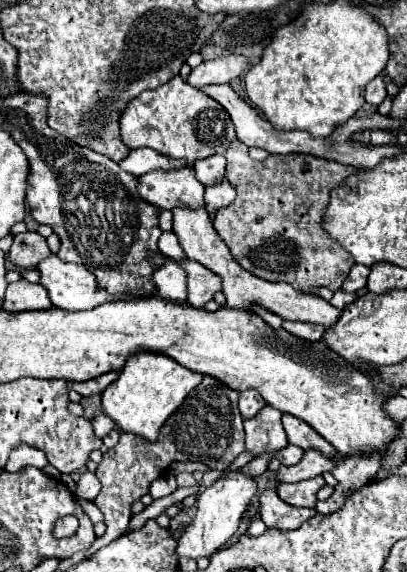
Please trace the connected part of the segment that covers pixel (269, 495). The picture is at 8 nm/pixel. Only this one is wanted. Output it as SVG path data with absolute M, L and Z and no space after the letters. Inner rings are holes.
M268 489L260 495L260 519L270 529L292 531L292 529L298 529L298 525L302 525L314 515L316 515L316 509L292 507L284 503L274 489Z

